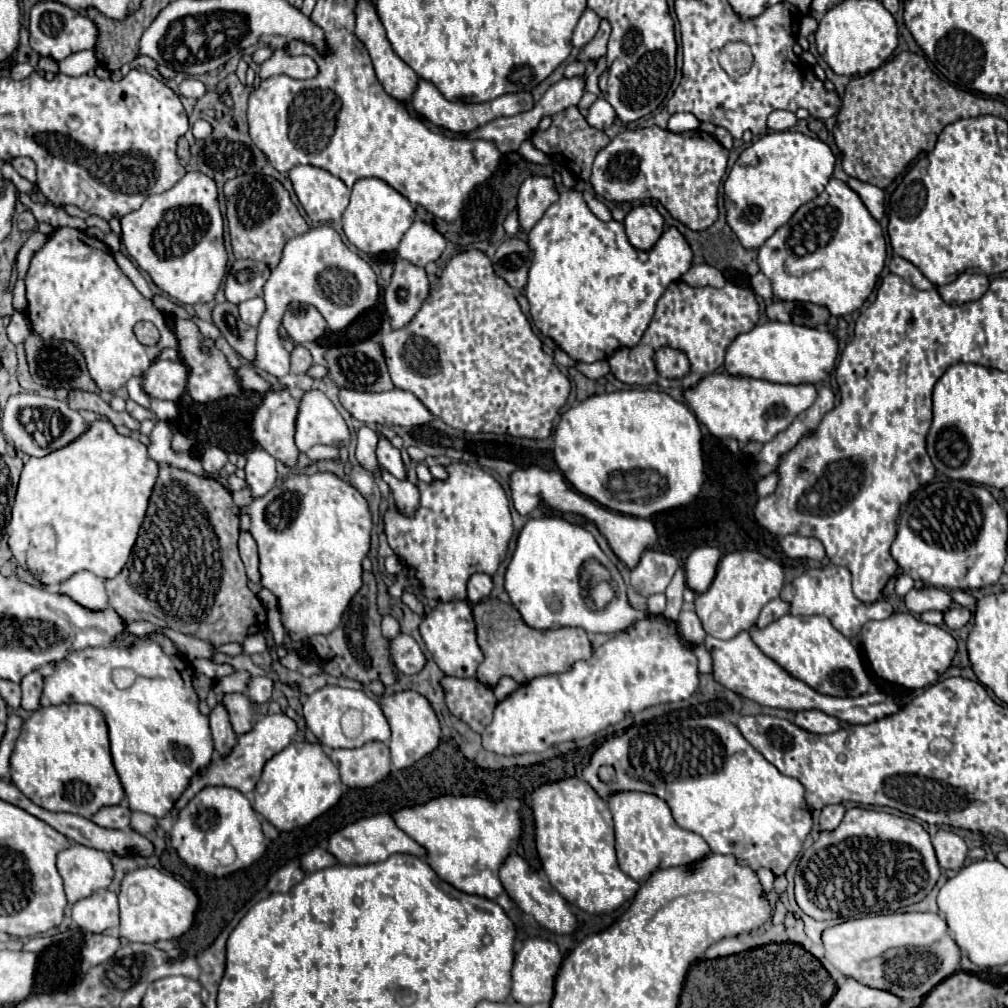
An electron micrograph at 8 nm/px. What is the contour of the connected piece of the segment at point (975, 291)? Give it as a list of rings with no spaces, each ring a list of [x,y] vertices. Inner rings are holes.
[[[963,272],[957,276],[955,282],[945,284],[939,288],[941,298],[947,304],[965,304],[965,302],[973,302],[979,300],[989,288],[989,278],[983,274],[969,274]]]

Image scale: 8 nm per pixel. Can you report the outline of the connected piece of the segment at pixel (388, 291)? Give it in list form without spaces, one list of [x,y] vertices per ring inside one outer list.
[[[397,260],[389,286],[385,288],[385,308],[393,328],[403,328],[421,308],[429,294],[425,268],[407,260]]]

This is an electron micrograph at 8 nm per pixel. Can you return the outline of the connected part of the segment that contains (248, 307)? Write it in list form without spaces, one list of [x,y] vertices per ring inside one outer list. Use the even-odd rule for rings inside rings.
[[[251,298],[239,304],[239,314],[241,320],[245,320],[249,326],[257,326],[261,316],[265,314],[265,302],[263,298]]]

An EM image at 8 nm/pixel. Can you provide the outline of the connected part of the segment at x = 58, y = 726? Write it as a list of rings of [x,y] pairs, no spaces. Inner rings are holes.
[[[59,704],[37,708],[23,724],[9,760],[11,782],[37,806],[51,812],[69,812],[91,818],[99,808],[119,804],[125,796],[119,776],[113,768],[107,724],[103,714],[89,704]]]

